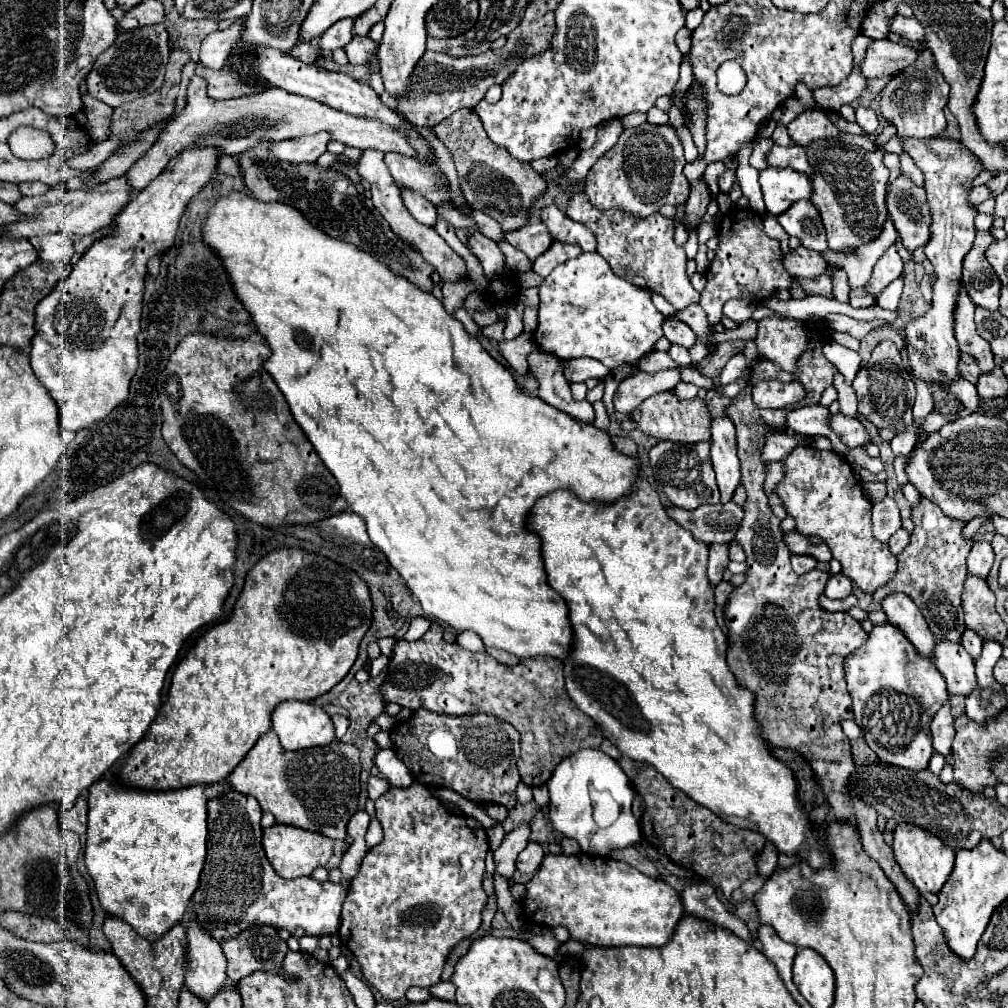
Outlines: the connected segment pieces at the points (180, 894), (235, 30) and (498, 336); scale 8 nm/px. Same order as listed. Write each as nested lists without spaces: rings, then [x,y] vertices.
[[[115,776],[100,779],[88,789],[88,839],[86,839],[86,867],[94,879],[98,897],[108,915],[124,919],[154,941],[162,937],[172,925],[184,919],[190,897],[198,887],[198,877],[206,859],[206,837],[208,837],[208,797],[204,785],[184,787],[176,790],[150,791],[128,785],[120,785]]]
[[[236,19],[232,27],[228,27],[226,31],[216,31],[212,35],[208,35],[204,41],[202,41],[202,51],[200,51],[200,59],[206,67],[212,67],[212,69],[218,69],[218,67],[224,67],[226,65],[226,59],[228,59],[228,45],[230,43],[236,43],[234,39],[240,39],[242,35],[242,21],[244,19]]]
[[[501,318],[497,323],[481,328],[481,335],[487,338],[496,339],[498,342],[504,340],[503,330],[505,321]]]

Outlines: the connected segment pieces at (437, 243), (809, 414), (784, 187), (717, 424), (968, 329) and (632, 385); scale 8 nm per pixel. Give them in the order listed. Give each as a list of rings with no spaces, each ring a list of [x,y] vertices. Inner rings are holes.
[[[364,149],[360,159],[356,161],[356,169],[360,173],[360,177],[364,177],[368,183],[370,183],[370,193],[372,193],[372,201],[374,201],[374,207],[384,215],[384,219],[390,223],[392,231],[406,243],[410,243],[412,247],[416,247],[422,257],[432,263],[436,267],[436,271],[440,273],[440,277],[444,281],[464,281],[466,279],[466,265],[464,265],[464,259],[452,251],[446,241],[432,229],[432,227],[424,227],[420,223],[416,223],[416,219],[412,219],[412,215],[408,215],[408,209],[404,207],[402,199],[400,199],[400,189],[398,185],[394,183],[386,163],[384,163],[384,153],[382,151],[374,151],[374,149]]]
[[[814,405],[814,407],[800,407],[794,409],[792,413],[788,413],[788,429],[792,429],[798,435],[824,435],[830,439],[833,449],[841,456],[846,456],[849,448],[844,445],[840,438],[830,429],[828,423],[828,407],[822,405]]]
[[[768,167],[760,171],[760,187],[764,193],[766,211],[772,215],[784,213],[794,201],[806,199],[812,191],[810,179],[788,167]]]
[[[728,417],[712,419],[712,447],[710,461],[716,471],[716,483],[720,489],[720,501],[732,499],[732,493],[740,485],[740,461],[736,455],[736,431]]]
[[[962,287],[962,291],[960,291],[960,307],[956,307],[956,327],[954,327],[956,339],[958,339],[958,343],[960,343],[960,351],[962,351],[962,353],[968,353],[970,357],[974,357],[974,361],[976,361],[980,373],[992,373],[994,367],[996,367],[996,365],[994,365],[994,355],[992,355],[992,351],[990,351],[990,343],[984,341],[984,339],[978,335],[978,331],[976,331],[976,325],[974,325],[974,309],[976,309],[976,305],[972,303],[972,299],[968,297],[968,293],[966,293],[964,287]]]
[[[666,369],[658,373],[636,373],[634,377],[626,377],[616,393],[614,393],[614,409],[618,413],[630,415],[644,399],[660,393],[670,391],[680,383],[680,373],[676,369]]]

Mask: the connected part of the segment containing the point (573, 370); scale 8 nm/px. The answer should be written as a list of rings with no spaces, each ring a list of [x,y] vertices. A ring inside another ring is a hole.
[[[570,359],[568,363],[564,361],[564,377],[574,383],[574,381],[586,381],[586,379],[606,379],[610,369],[604,367],[600,361],[596,359]]]

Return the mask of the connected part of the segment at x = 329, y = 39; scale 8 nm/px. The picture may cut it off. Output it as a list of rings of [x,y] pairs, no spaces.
[[[342,19],[340,23],[334,23],[328,31],[324,31],[324,35],[318,39],[318,47],[326,53],[332,53],[334,49],[340,49],[344,45],[350,43],[352,39],[352,27],[354,27],[354,19]]]

